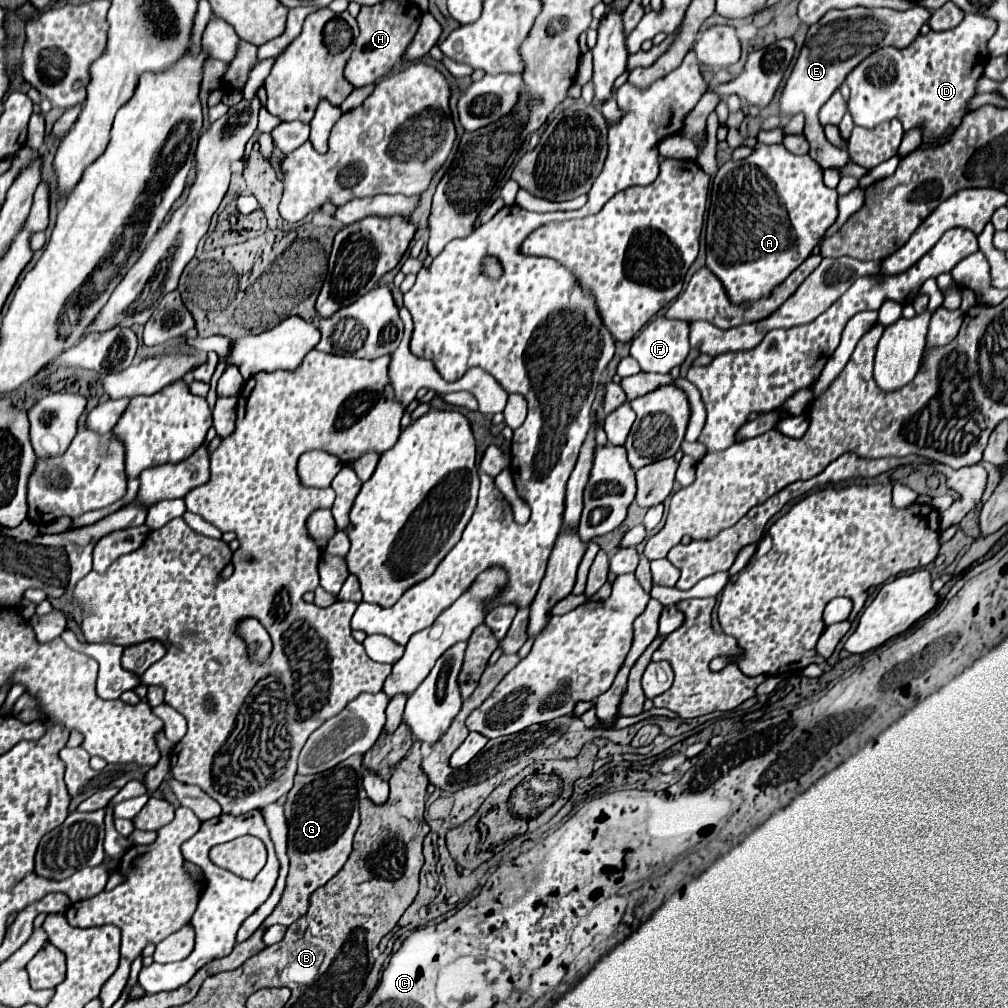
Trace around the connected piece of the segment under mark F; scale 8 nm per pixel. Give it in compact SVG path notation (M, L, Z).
M660 315L654 321L650 321L642 329L642 333L632 341L630 355L640 363L642 371L646 371L646 373L670 373L672 367L682 365L684 359L688 357L688 351L690 351L688 331L690 331L688 323Z

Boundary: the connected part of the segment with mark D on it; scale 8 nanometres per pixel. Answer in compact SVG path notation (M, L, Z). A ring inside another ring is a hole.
M970 13L954 29L918 35L906 49L884 47L884 51L876 51L846 79L850 87L848 111L854 125L872 129L878 123L898 119L904 133L920 129L924 143L934 143L934 147L946 143L970 111L968 103L976 95L976 83L988 61L986 45L994 33L996 21L992 17Z

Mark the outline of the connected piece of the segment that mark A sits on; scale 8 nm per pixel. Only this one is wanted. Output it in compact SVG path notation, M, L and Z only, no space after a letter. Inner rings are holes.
M758 145L756 151L742 159L742 161L726 161L718 173L714 175L714 181L712 181L712 193L710 193L710 209L708 209L708 221L706 221L706 267L720 279L720 283L724 285L724 291L728 295L728 299L734 303L734 305L740 305L740 303L746 303L746 301L758 301L758 299L764 299L768 297L778 285L782 285L782 281L800 265L804 263L814 247L822 241L826 229L836 221L838 217L838 193L836 189L828 189L822 181L822 167L818 163L814 163L808 155L792 155L784 145Z

